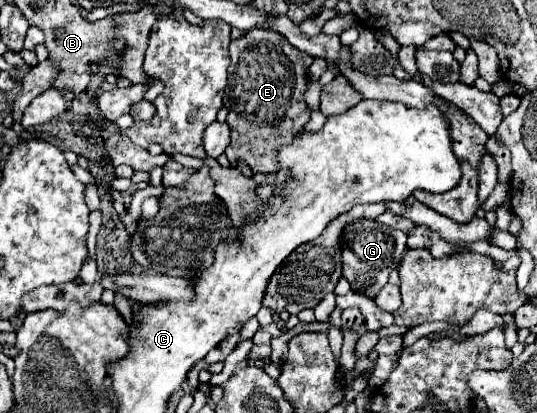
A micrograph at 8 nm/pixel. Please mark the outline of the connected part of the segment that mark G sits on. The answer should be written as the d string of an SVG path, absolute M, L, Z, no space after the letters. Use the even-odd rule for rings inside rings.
M358 219L348 223L342 229L340 237L342 245L342 275L352 283L352 289L358 293L366 293L370 297L380 291L388 283L388 275L394 267L398 267L404 251L406 251L406 233L386 227L374 219Z

